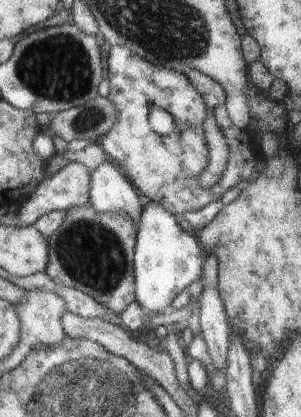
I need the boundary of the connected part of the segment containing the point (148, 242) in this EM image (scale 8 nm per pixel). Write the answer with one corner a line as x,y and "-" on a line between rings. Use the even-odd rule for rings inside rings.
147,202
137,219
137,238
134,253
134,282
136,302
146,312
163,317
173,308
172,300
196,280
206,266
204,252
198,240
180,227
175,214
158,202

